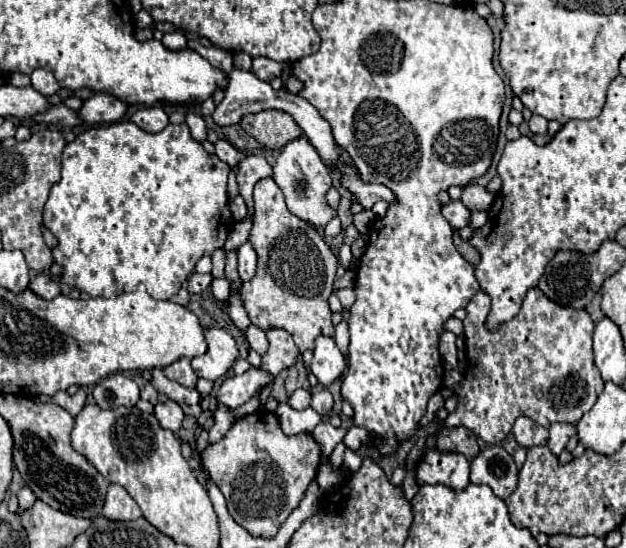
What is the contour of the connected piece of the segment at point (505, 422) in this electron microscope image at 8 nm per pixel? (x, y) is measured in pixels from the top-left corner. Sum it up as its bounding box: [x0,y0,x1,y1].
[445,287,603,445]

